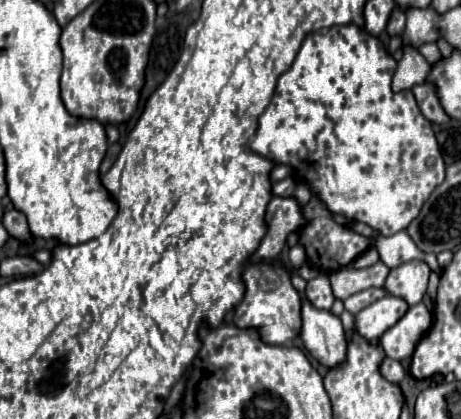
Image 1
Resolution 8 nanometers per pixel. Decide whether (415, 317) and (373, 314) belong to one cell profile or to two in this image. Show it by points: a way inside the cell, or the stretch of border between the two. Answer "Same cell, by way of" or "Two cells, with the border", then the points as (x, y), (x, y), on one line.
Two cells, with the border (379, 340), (392, 325), (398, 322), (400, 317), (406, 314), (409, 306)

